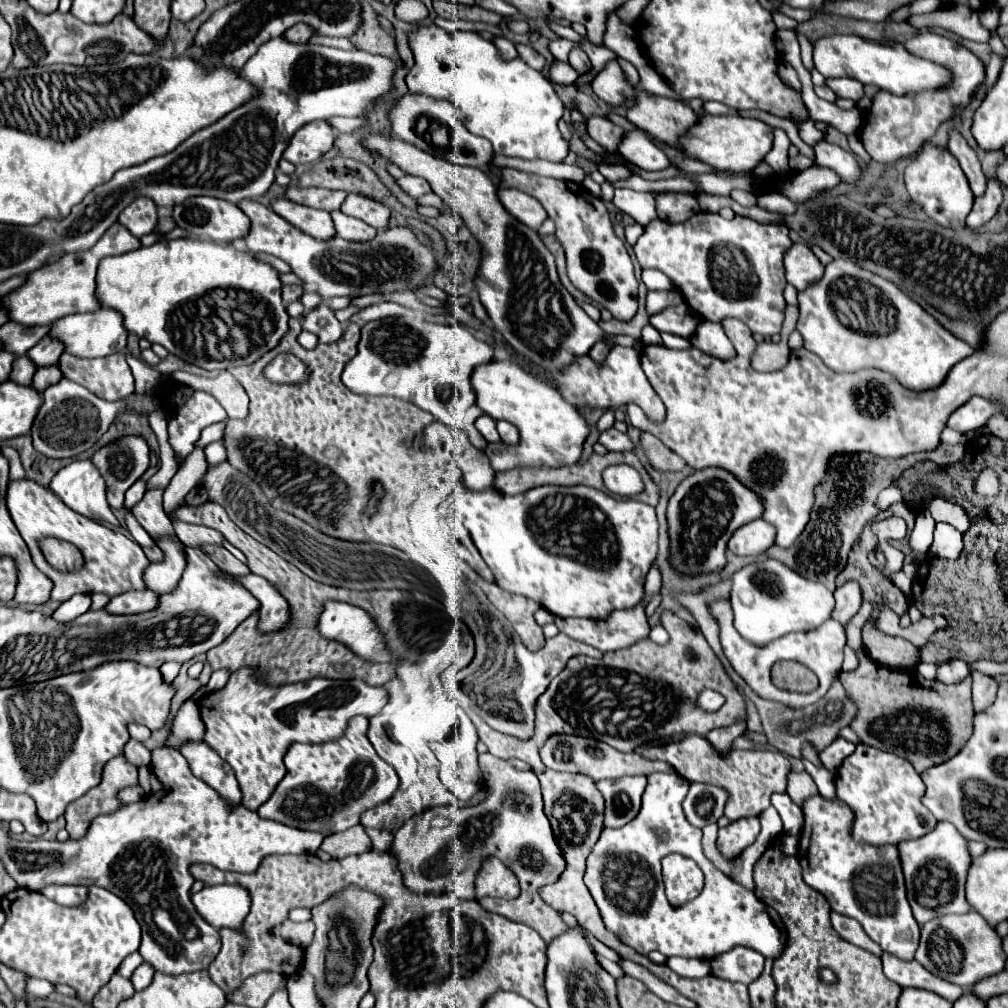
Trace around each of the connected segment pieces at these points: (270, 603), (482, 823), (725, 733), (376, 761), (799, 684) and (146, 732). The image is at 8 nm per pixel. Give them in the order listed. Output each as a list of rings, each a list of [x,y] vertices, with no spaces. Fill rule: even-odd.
[[[256,574],[232,576],[232,578],[238,580],[246,590],[250,590],[258,598],[260,602],[260,626],[258,628],[262,632],[272,632],[288,624],[290,608],[286,600],[282,598],[282,594],[272,584],[268,584],[264,578]]]
[[[480,754],[478,762],[486,784],[484,800],[472,808],[448,806],[440,812],[438,806],[412,816],[396,832],[390,854],[398,862],[404,886],[414,894],[434,894],[436,874],[438,892],[452,892],[462,900],[474,898],[474,872],[480,868],[480,858],[484,854],[498,856],[516,872],[522,888],[516,900],[502,900],[502,916],[534,928],[550,944],[568,930],[568,924],[540,898],[538,888],[556,882],[566,864],[544,814],[540,782],[532,770],[518,770],[508,760],[492,754]],[[418,836],[422,836],[422,848],[418,848]]]
[[[740,722],[740,724],[734,724],[734,726],[730,726],[730,728],[718,728],[718,730],[712,730],[706,738],[710,738],[710,742],[712,742],[718,750],[728,752],[732,740],[738,738],[744,730],[746,730],[746,724]]]
[[[354,716],[348,722],[346,732],[334,742],[292,744],[286,752],[286,758],[284,758],[286,776],[276,786],[274,794],[258,808],[258,814],[262,818],[268,818],[268,820],[276,820],[276,822],[290,824],[290,826],[296,826],[296,828],[326,832],[326,834],[342,832],[350,826],[356,826],[360,822],[360,814],[364,810],[386,802],[394,794],[394,790],[398,788],[396,770],[376,754],[370,740],[366,738],[366,728],[368,728],[368,718]]]
[[[782,660],[772,666],[772,680],[778,688],[796,692],[812,692],[818,686],[818,678],[810,668],[790,660]]]
[[[130,723],[127,728],[130,737],[139,742],[145,742],[151,735],[151,731],[142,724]]]

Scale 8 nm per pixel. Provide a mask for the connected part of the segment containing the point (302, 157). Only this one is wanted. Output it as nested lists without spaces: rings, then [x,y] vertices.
[[[314,120],[302,126],[290,140],[284,158],[292,164],[310,164],[320,160],[326,152],[334,148],[338,132],[326,120]]]

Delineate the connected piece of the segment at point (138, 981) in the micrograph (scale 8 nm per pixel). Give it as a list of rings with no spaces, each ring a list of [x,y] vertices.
[[[140,964],[136,970],[134,970],[134,974],[132,974],[132,984],[134,984],[134,988],[136,990],[142,990],[142,988],[146,988],[148,984],[150,984],[150,980],[152,980],[152,976],[154,976],[154,968],[150,968],[150,964]]]

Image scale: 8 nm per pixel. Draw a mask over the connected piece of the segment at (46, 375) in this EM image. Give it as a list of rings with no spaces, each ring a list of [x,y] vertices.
[[[58,366],[38,368],[36,374],[34,374],[34,378],[32,378],[32,384],[30,384],[30,386],[34,386],[36,392],[42,392],[42,390],[46,390],[48,386],[56,384],[60,378],[62,378],[62,374],[58,372]]]

